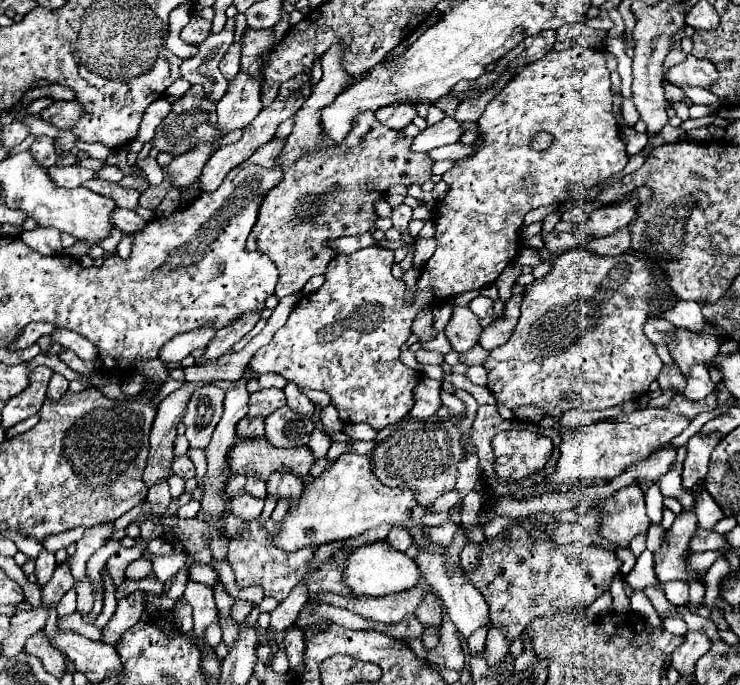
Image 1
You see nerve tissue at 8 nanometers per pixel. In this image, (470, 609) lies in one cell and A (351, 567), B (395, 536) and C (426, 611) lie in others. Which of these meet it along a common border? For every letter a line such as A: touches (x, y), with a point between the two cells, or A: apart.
A: touches (419, 569)
B: touches (409, 532)
C: touches (438, 597)

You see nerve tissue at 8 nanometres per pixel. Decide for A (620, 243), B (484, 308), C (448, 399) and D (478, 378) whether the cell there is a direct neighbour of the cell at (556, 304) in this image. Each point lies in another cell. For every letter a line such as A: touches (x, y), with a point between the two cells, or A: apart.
A: touches (603, 255)
B: apart
C: apart
D: touches (486, 374)

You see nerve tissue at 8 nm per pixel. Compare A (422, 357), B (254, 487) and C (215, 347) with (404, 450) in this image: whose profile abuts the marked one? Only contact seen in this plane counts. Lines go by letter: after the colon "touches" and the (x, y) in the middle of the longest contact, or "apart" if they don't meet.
A: apart
B: apart
C: apart

